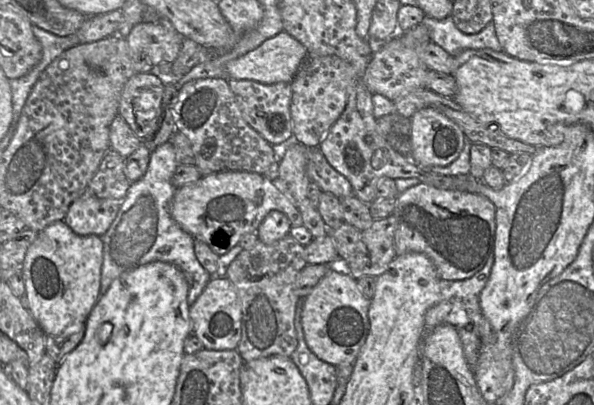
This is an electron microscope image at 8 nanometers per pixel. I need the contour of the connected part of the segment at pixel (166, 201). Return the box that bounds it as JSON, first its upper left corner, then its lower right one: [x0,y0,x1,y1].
[99,141,212,306]

